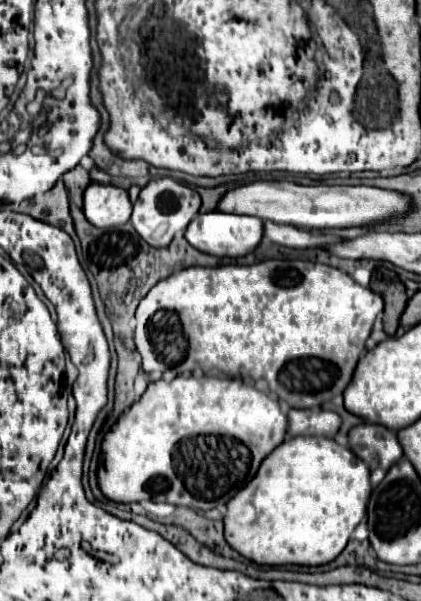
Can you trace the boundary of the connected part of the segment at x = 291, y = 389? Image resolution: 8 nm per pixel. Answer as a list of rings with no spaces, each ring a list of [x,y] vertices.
[[[269,259],[269,261],[255,263],[255,265],[225,265],[225,267],[213,267],[213,269],[211,267],[189,267],[189,269],[183,269],[183,271],[179,271],[179,273],[175,273],[163,281],[159,281],[141,299],[137,313],[135,313],[135,319],[137,319],[135,345],[143,357],[143,369],[145,371],[165,369],[165,371],[175,371],[177,375],[181,375],[181,373],[193,373],[197,367],[203,367],[205,371],[215,369],[221,373],[251,377],[255,381],[263,379],[263,381],[267,381],[269,391],[279,397],[279,401],[283,401],[295,409],[309,409],[309,407],[319,407],[325,401],[329,401],[331,397],[341,395],[345,391],[345,387],[349,385],[351,375],[355,371],[355,365],[357,365],[361,353],[365,351],[365,341],[371,333],[371,325],[381,315],[381,311],[383,311],[383,299],[379,295],[375,295],[371,289],[355,283],[341,269],[335,269],[335,267],[329,267],[323,263],[311,263],[311,261],[301,261],[301,259],[293,259],[293,261]]]

